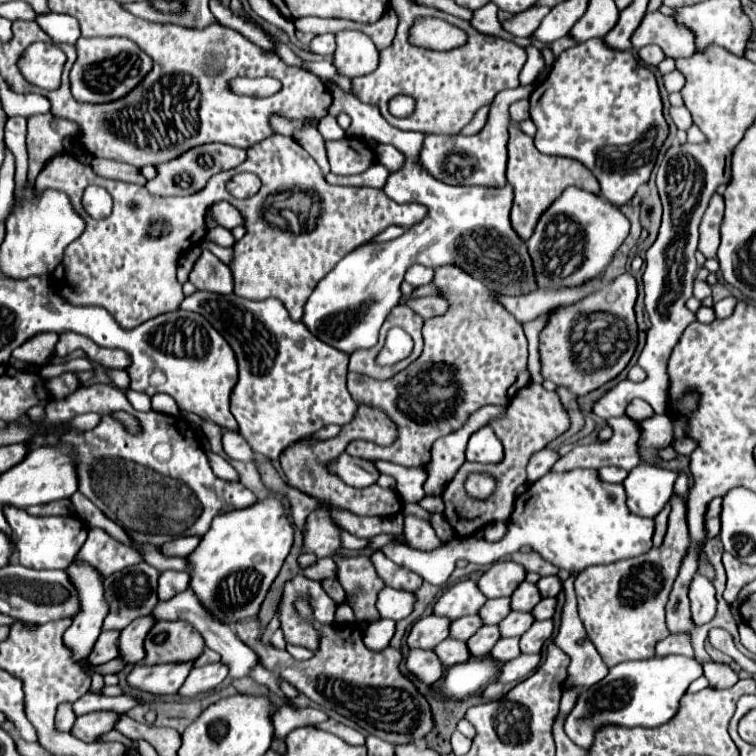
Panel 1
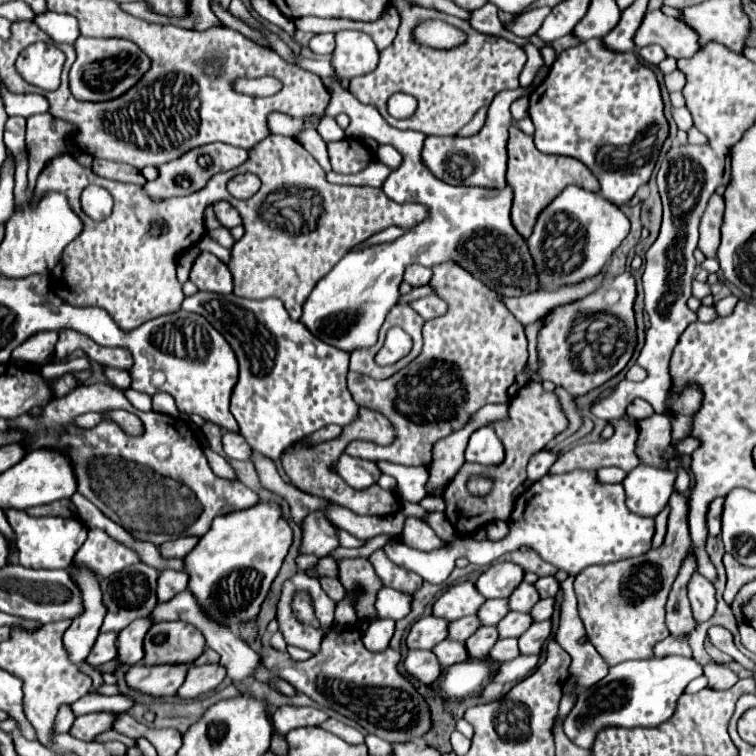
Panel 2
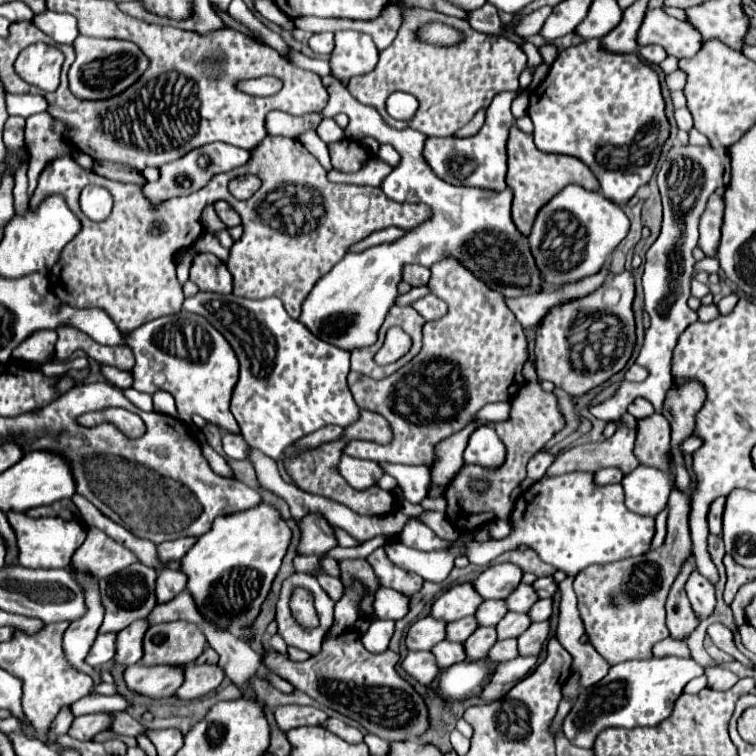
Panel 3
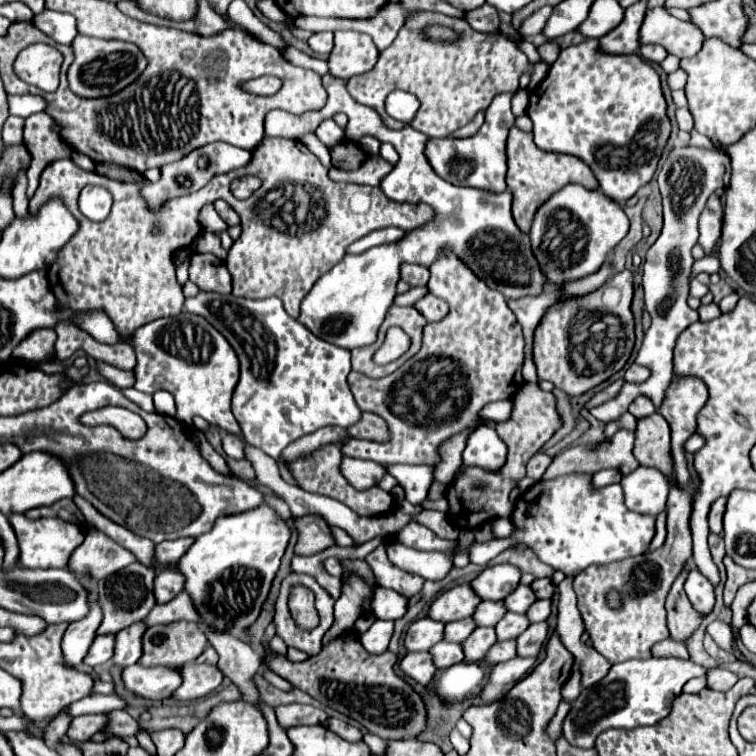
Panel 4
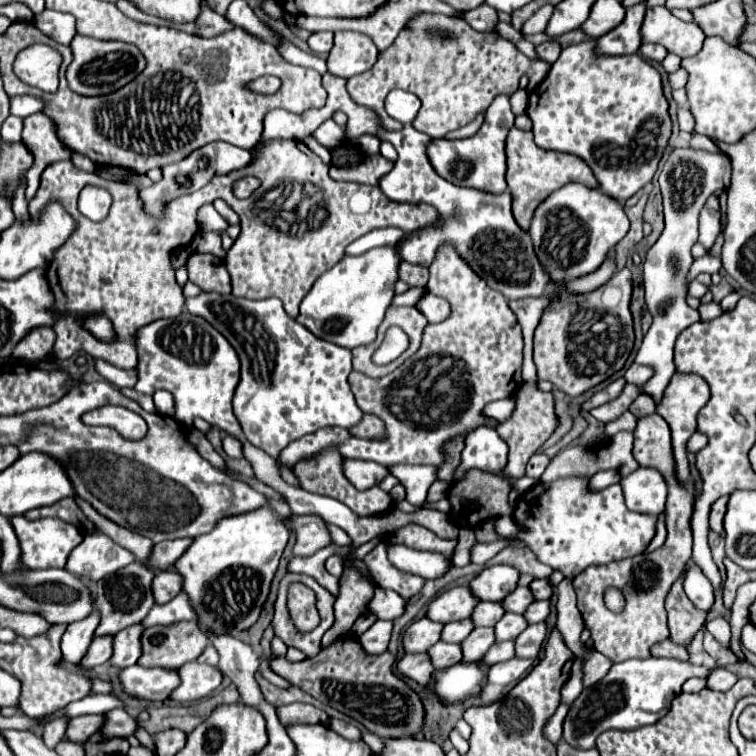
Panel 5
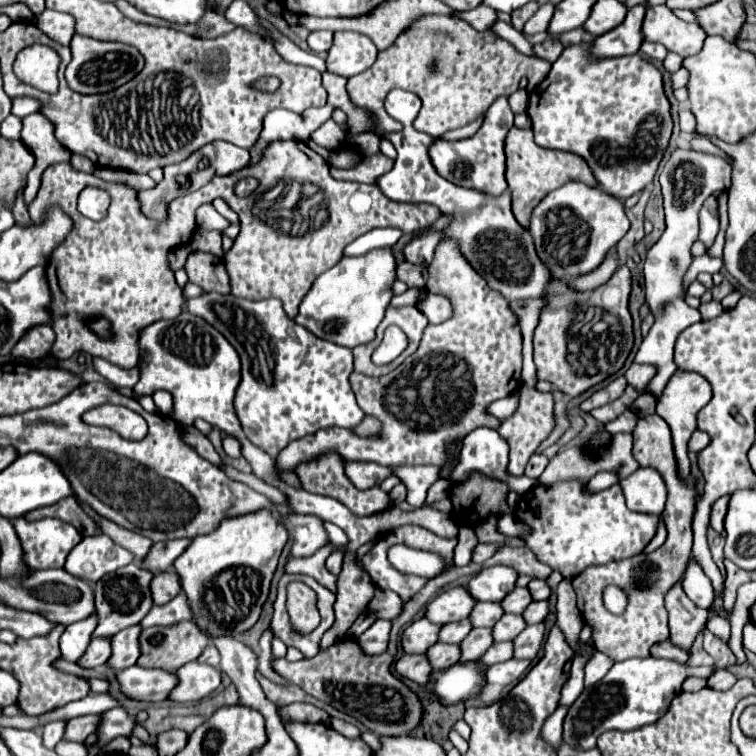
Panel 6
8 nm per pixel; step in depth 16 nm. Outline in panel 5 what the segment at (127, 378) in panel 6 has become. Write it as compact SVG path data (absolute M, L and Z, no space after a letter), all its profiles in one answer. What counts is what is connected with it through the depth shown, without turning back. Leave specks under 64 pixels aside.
M96 360L96 370L118 388L132 388L136 384L136 370L122 370L104 360Z

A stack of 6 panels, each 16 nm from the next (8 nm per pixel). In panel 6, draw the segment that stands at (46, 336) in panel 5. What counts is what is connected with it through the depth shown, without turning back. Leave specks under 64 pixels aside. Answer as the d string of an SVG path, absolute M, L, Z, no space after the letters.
M36 326L28 330L28 334L14 346L12 356L26 360L42 360L44 356L50 354L54 338L56 336L50 326Z

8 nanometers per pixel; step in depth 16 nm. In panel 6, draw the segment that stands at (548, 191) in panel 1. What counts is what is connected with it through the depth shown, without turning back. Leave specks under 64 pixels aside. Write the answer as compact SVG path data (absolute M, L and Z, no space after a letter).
M512 128L508 132L506 138L506 182L508 182L508 192L512 196L512 212L516 216L516 220L520 222L522 228L530 226L530 216L532 216L532 208L536 208L536 204L552 190L564 186L566 182L582 182L586 186L598 186L592 170L588 168L588 164L570 152L558 152L558 150L546 150L540 148L534 142L534 134L532 130L520 130L520 128Z

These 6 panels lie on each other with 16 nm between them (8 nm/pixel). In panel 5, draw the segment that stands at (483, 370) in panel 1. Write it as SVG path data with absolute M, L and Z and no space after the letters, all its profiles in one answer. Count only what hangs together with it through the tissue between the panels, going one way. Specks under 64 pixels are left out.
M444 248L444 252L440 252L440 256L436 256L436 260L430 264L428 270L430 270L430 280L428 280L426 288L430 286L428 290L432 294L442 296L450 302L450 316L438 324L428 324L424 328L424 338L422 338L420 350L406 364L396 368L396 372L392 372L384 378L370 378L360 372L352 372L348 376L356 404L364 412L372 412L386 422L388 438L382 442L364 440L364 438L350 436L350 432L340 426L320 428L318 432L302 436L296 442L288 444L284 448L284 452L280 454L282 466L290 468L292 464L296 464L296 460L308 458L326 446L338 446L342 456L356 458L356 460L372 460L382 466L394 466L394 464L438 466L442 460L444 442L448 442L450 438L454 438L458 434L470 432L478 426L496 426L498 424L496 420L484 418L482 408L498 398L514 396L520 390L520 386L524 384L522 374L520 374L522 358L524 358L524 354L522 354L524 340L522 340L520 324L516 322L514 312L508 308L508 300L500 292L488 288L488 284L484 280L480 280L480 276L476 276L468 268L468 264L464 264L464 260L460 260L460 256L456 256L456 252L448 252L448 248Z

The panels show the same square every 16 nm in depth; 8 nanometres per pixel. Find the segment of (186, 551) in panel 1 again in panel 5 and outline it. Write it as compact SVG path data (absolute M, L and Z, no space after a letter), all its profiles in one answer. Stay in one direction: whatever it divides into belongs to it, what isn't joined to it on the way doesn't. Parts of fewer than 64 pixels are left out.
M188 538L156 544L148 568L152 568L154 572L158 572L158 570L172 570L172 564L188 550L190 544L192 544L192 540L188 540Z

